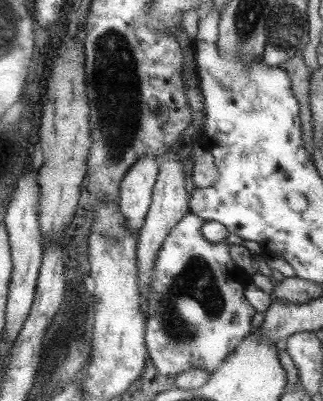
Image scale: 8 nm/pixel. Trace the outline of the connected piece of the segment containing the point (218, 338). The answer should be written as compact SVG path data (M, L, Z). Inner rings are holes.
M194 213L182 215L154 257L154 275L146 293L144 343L164 379L196 368L214 373L252 329L250 322L256 311L242 294L245 278L228 251L228 245L239 245L242 239L229 233L217 243L208 242L200 233L203 223Z

